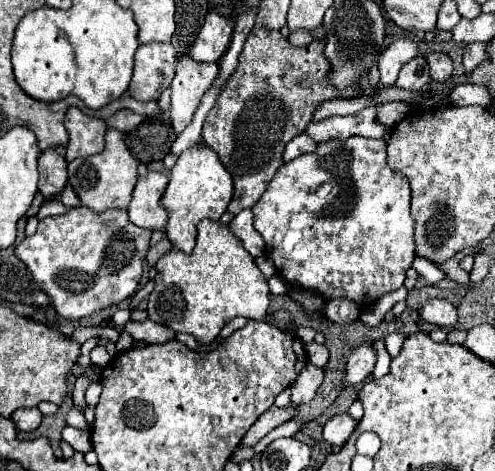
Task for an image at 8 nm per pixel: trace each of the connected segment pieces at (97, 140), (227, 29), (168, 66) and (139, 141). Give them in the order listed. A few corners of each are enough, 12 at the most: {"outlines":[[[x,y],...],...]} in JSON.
{"outlines":[[[66,112],[68,162],[104,150],[104,120]],[[216,12],[192,46],[190,58],[200,64],[224,54],[232,26]],[[142,44],[130,96],[158,100],[176,68],[172,44]],[[146,118],[124,140],[138,162],[170,152],[170,122]]]}

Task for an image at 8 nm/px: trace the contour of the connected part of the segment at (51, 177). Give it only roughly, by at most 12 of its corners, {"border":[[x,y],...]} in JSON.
{"border":[[56,150],[38,158],[38,190],[46,200],[62,194],[68,174]]}

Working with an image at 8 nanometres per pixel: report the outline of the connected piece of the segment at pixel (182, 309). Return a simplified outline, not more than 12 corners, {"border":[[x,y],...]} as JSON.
{"border":[[218,220],[156,262],[150,320],[210,344],[268,282]]}

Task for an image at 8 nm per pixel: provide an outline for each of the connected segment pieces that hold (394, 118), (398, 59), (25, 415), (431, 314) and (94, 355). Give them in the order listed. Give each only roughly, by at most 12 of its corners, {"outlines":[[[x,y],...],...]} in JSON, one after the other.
{"outlines":[[[404,102],[378,104],[378,120],[392,128],[408,114]],[[398,38],[378,58],[380,82],[394,86],[400,68],[418,54],[418,44]],[[38,408],[16,410],[12,422],[22,432],[40,426],[42,414]],[[440,298],[428,300],[422,318],[440,328],[454,326],[456,308]],[[104,346],[90,352],[92,364],[106,366],[112,360]]]}

